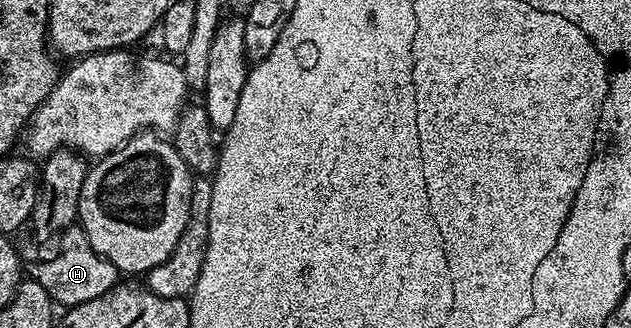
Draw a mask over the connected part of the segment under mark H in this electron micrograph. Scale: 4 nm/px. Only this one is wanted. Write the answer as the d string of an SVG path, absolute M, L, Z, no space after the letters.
M74 226L65 229L56 238L50 239L37 253L33 256L33 261L28 261L27 272L32 279L40 282L41 285L47 290L47 294L58 305L72 306L74 304L82 304L83 302L91 302L91 298L99 298L103 294L107 294L111 289L118 287L119 273L116 266L107 258L103 258L91 246L91 242L87 238L84 228Z

